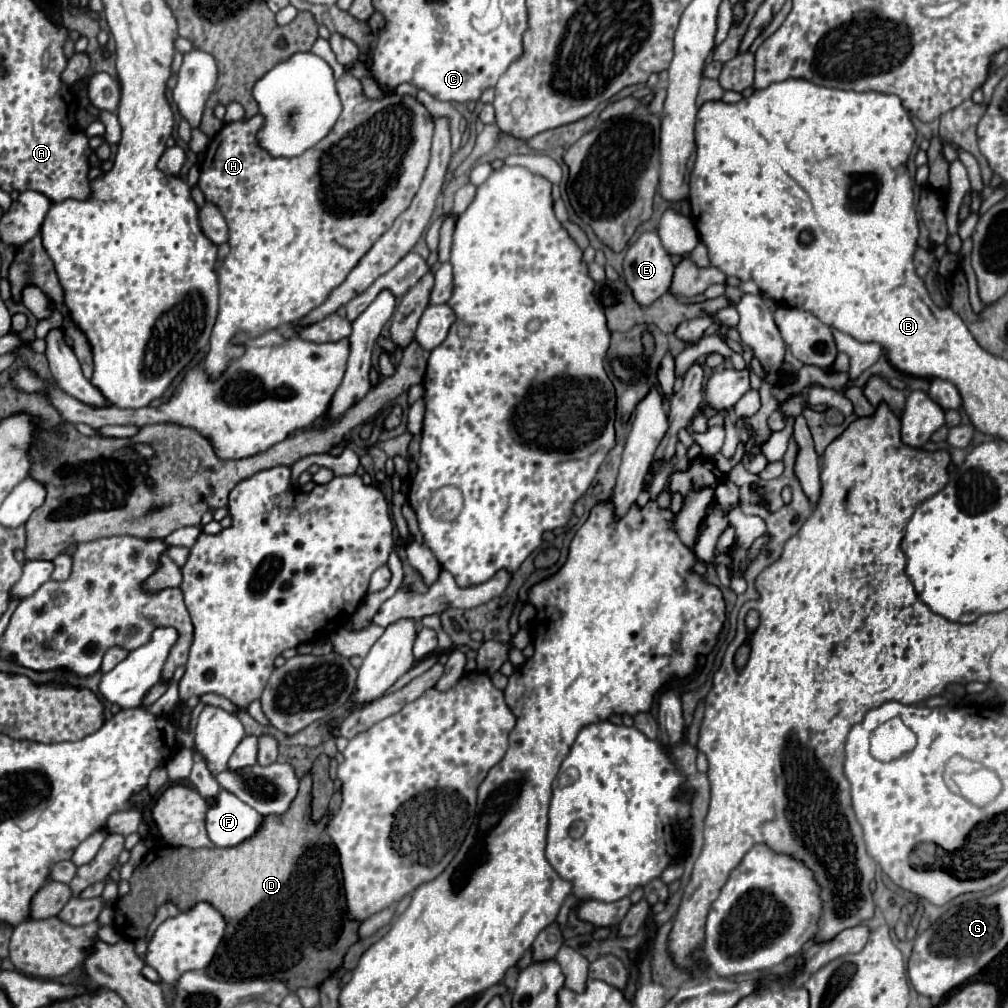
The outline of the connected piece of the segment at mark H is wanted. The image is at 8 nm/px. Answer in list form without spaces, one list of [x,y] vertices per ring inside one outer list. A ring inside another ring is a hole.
[[[347,64],[345,68],[347,68],[347,72],[337,80],[337,94],[343,102],[343,112],[341,112],[339,120],[335,122],[335,126],[331,128],[331,132],[319,144],[309,148],[305,154],[295,156],[295,158],[273,158],[273,156],[269,156],[269,152],[265,152],[257,144],[257,132],[261,130],[261,124],[265,122],[265,120],[261,120],[261,114],[255,114],[253,118],[247,118],[247,120],[225,124],[215,134],[215,138],[211,140],[211,144],[205,152],[205,160],[201,164],[199,188],[205,194],[205,200],[213,202],[223,212],[227,226],[229,226],[229,246],[231,246],[227,258],[223,260],[223,266],[219,266],[219,270],[217,270],[217,274],[219,274],[219,316],[217,316],[217,322],[215,322],[215,328],[213,328],[213,334],[211,334],[211,348],[209,348],[209,354],[205,358],[205,370],[211,378],[221,376],[221,372],[227,368],[229,360],[239,358],[243,354],[241,346],[231,346],[231,338],[233,338],[235,332],[245,332],[247,336],[259,336],[259,334],[273,330],[281,324],[297,322],[297,320],[301,320],[301,316],[305,316],[305,312],[319,308],[329,298],[329,292],[333,292],[333,288],[337,288],[339,284],[345,282],[345,276],[349,276],[349,272],[359,264],[359,260],[365,256],[365,252],[369,252],[369,248],[377,242],[377,238],[381,234],[385,234],[393,226],[395,218],[409,208],[413,196],[419,190],[419,184],[425,176],[425,168],[429,164],[431,138],[433,138],[433,116],[413,96],[399,96],[399,94],[389,92],[379,100],[369,100],[363,94],[361,82],[349,74],[349,68],[353,68],[353,64]]]

